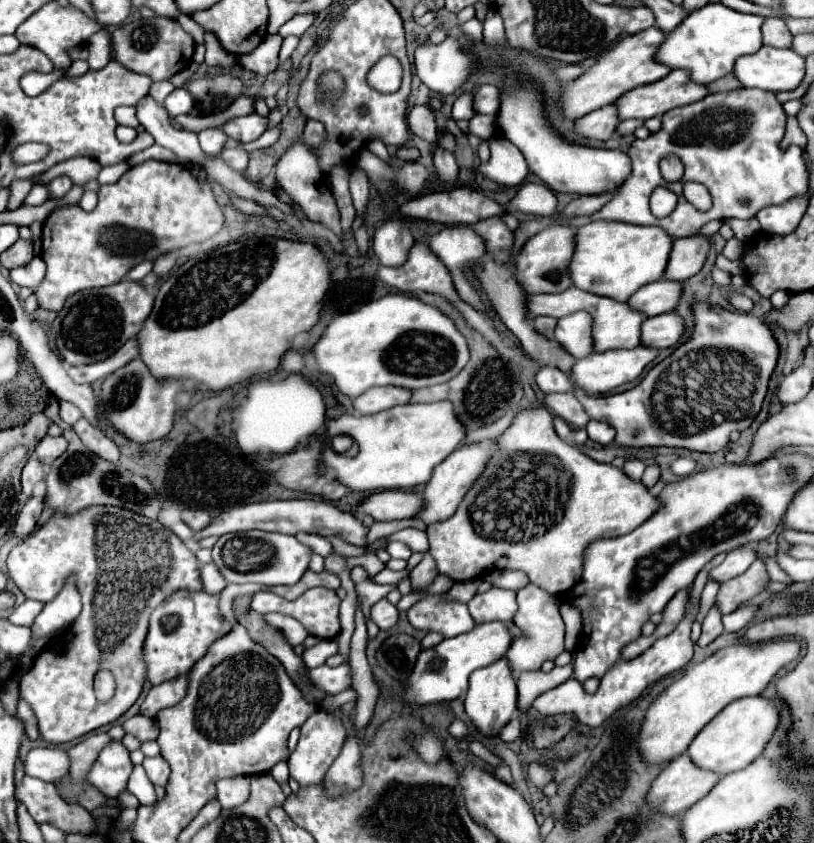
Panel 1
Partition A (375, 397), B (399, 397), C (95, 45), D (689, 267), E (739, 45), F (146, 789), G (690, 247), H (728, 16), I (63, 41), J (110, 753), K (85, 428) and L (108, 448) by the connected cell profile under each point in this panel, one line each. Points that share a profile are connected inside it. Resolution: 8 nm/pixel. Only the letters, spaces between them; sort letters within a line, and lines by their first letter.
A B
C
D G
E H
F
I
J
K L

